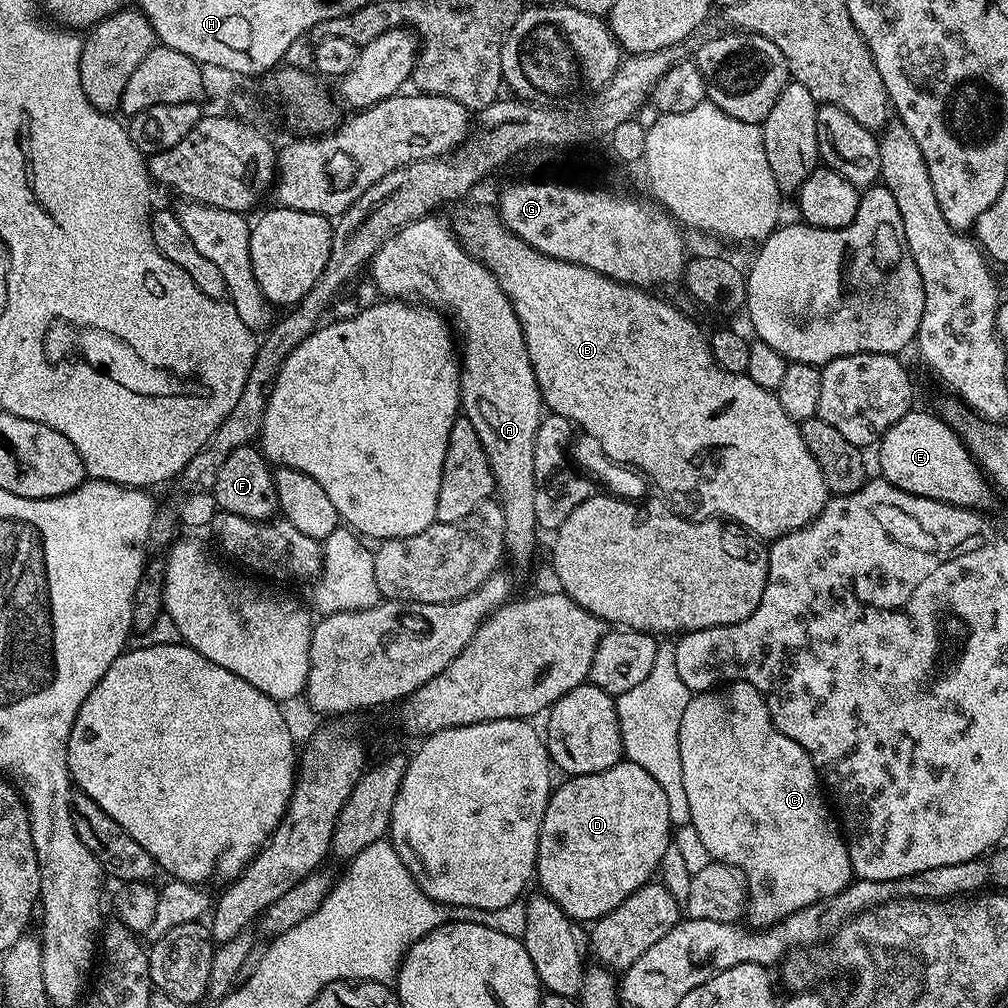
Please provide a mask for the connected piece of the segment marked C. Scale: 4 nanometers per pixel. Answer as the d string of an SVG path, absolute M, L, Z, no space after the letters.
M734 680L715 690L695 693L689 699L680 722L680 757L682 758L682 782L686 782L686 802L690 802L690 826L698 830L701 838L710 842L713 861L730 864L743 873L746 885L746 920L748 916L747 923L753 929L768 928L787 916L794 915L795 912L816 906L819 900L828 900L831 896L838 895L847 886L848 879L853 879L854 873L847 843L834 819L829 801L822 795L822 781L816 767L812 765L812 757L808 755L805 748L798 746L798 742L786 738L786 734L782 734L782 730L774 726L764 695L755 686L747 684L745 680Z

